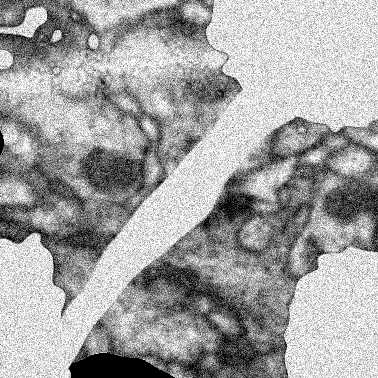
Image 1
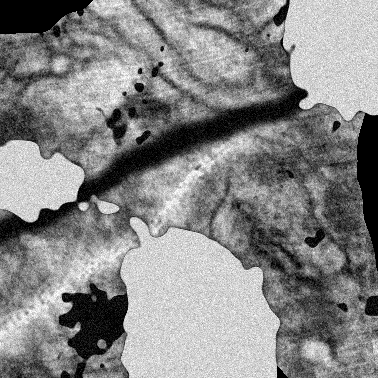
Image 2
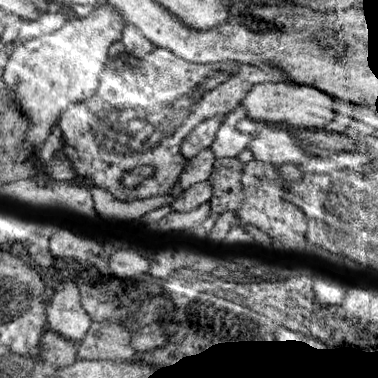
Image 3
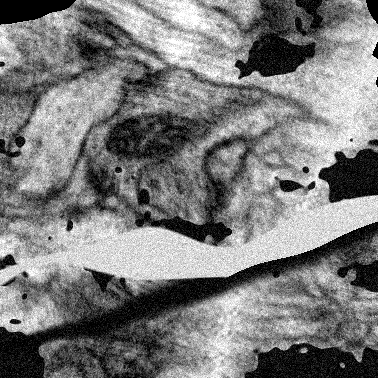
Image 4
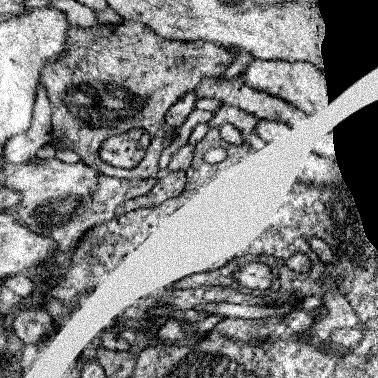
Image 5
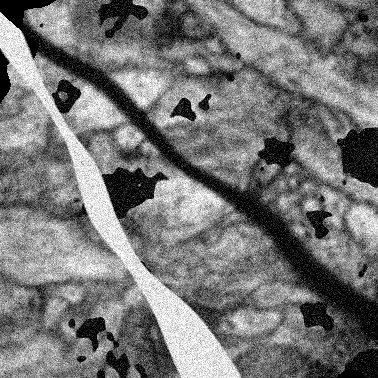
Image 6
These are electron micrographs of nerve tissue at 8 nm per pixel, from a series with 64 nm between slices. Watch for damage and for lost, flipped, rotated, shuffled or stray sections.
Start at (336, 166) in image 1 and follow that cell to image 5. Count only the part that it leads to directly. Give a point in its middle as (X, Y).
(307, 168)

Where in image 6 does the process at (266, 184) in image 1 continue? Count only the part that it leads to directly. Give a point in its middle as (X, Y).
(284, 203)

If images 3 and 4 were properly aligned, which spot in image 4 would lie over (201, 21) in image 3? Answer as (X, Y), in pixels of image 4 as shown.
(225, 47)

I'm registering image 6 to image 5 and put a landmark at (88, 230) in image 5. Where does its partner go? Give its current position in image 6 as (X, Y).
(164, 252)

